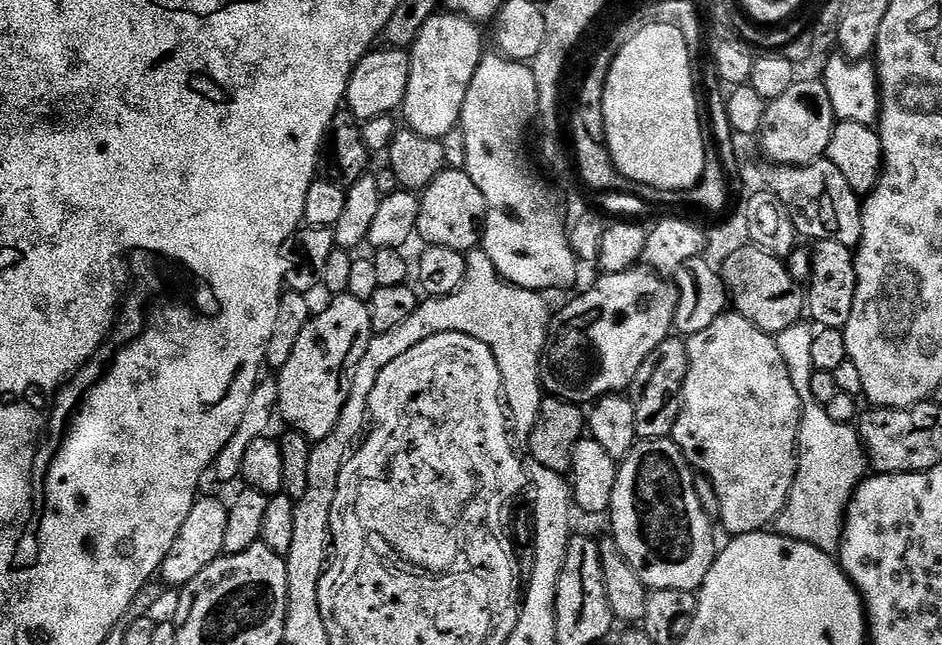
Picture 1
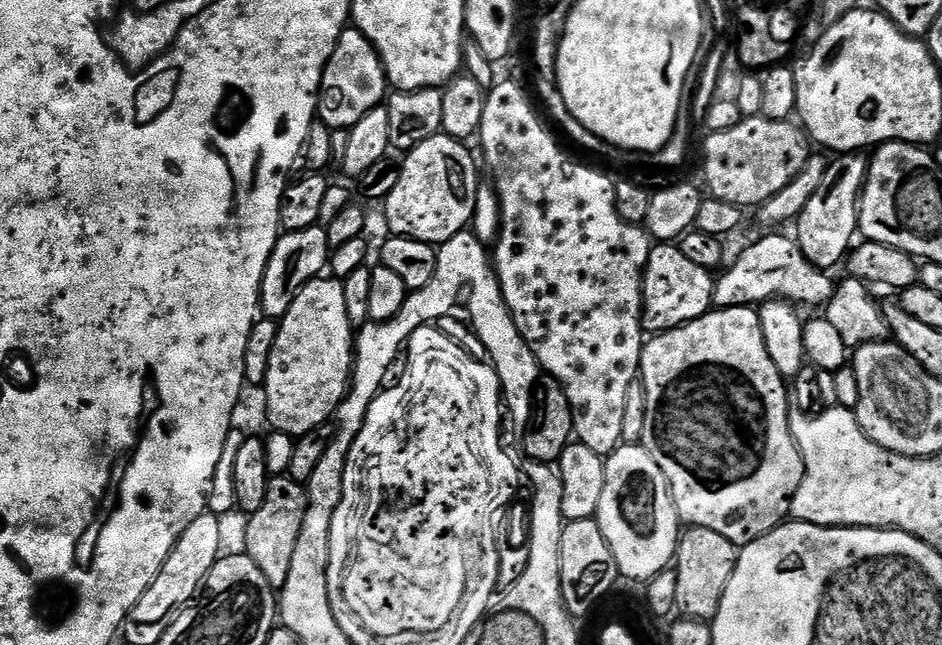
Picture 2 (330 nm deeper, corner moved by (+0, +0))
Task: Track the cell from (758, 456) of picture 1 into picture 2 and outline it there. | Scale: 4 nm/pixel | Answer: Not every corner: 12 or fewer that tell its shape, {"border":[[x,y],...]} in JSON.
{"border":[[755,307],[640,356],[642,447],[743,546],[804,463]]}

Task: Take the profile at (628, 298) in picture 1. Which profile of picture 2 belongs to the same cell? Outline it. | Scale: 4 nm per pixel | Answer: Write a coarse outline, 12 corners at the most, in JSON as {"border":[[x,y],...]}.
{"border":[[675,243],[644,267],[645,333],[713,311],[713,273]]}

